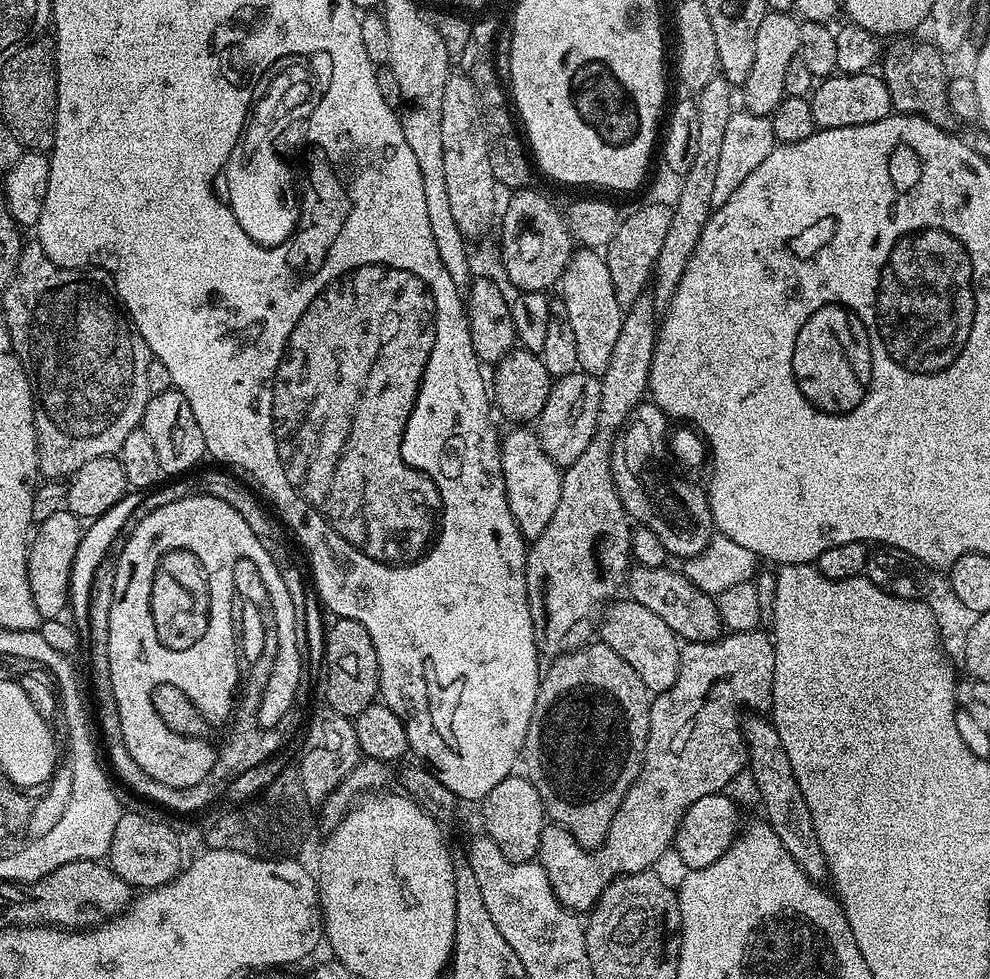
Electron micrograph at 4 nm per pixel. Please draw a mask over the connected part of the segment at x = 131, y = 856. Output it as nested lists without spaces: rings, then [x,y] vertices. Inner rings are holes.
[[[121,811],[112,839],[110,867],[118,874],[118,878],[132,885],[133,889],[155,890],[182,871],[180,840],[175,830],[160,820],[151,820],[140,812]]]

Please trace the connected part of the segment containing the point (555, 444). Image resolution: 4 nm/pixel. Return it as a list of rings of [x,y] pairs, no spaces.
[[[579,370],[561,376],[553,383],[550,398],[546,398],[542,414],[534,421],[534,431],[540,440],[542,450],[555,464],[561,466],[573,464],[582,455],[582,450],[590,446],[590,438],[594,438],[596,433],[602,398],[600,385],[601,377]]]

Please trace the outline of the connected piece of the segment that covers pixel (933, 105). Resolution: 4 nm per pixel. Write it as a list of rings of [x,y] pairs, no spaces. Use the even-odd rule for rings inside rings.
[[[906,38],[901,40],[889,43],[892,44],[889,48],[887,45],[880,64],[880,74],[890,91],[893,109],[901,115],[922,116],[944,131],[955,129],[958,121],[950,108],[950,74],[946,72],[943,53],[927,41],[908,42],[906,40],[909,39]]]

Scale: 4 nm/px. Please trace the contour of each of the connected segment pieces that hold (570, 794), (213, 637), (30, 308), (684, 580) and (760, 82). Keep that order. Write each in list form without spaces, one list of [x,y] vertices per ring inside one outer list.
[[[589,642],[571,654],[553,659],[549,664],[552,665],[549,668],[547,665],[540,677],[540,689],[536,695],[534,714],[530,718],[530,726],[526,730],[524,739],[522,764],[528,767],[526,775],[542,798],[547,819],[551,823],[561,824],[562,827],[567,828],[568,833],[579,844],[591,850],[597,848],[606,838],[606,834],[610,830],[610,822],[614,822],[614,814],[618,814],[618,806],[622,806],[622,798],[628,793],[630,786],[640,773],[646,750],[646,738],[650,734],[650,710],[652,709],[653,693],[648,691],[646,682],[642,682],[642,678],[638,678],[637,672],[631,668],[630,662],[626,662],[626,658],[614,654],[614,650],[610,650],[610,646],[606,646],[602,642]]]
[[[197,494],[183,496],[181,500],[170,502],[168,505],[158,507],[152,513],[145,514],[144,517],[135,521],[135,525],[136,529],[129,534],[124,549],[115,557],[116,573],[113,576],[113,605],[110,606],[109,644],[107,646],[109,680],[112,683],[114,698],[117,699],[117,704],[124,704],[124,696],[140,696],[140,692],[144,692],[144,696],[152,696],[155,688],[160,684],[178,686],[180,690],[184,690],[189,695],[193,706],[204,720],[208,719],[212,724],[220,724],[227,716],[229,719],[233,715],[234,701],[238,696],[238,685],[242,680],[241,659],[238,655],[235,630],[231,628],[228,602],[228,595],[230,595],[228,582],[232,576],[232,563],[238,563],[245,558],[250,563],[261,562],[265,555],[264,550],[258,544],[258,539],[252,536],[241,514],[235,512],[234,506],[227,505],[226,502],[212,496]]]
[[[25,243],[21,247],[20,261],[16,263],[16,273],[13,274],[12,281],[2,293],[2,300],[4,300],[2,315],[6,318],[6,326],[10,330],[12,349],[18,354],[18,358],[28,375],[28,380],[32,384],[40,476],[44,478],[68,478],[82,466],[86,466],[86,462],[90,462],[90,458],[102,458],[119,453],[123,440],[130,435],[130,430],[141,427],[150,395],[146,386],[146,366],[150,359],[150,353],[142,334],[136,329],[127,312],[124,311],[120,297],[116,294],[116,288],[112,285],[112,277],[107,272],[103,272],[101,268],[63,268],[54,262],[50,262],[50,258],[46,258],[40,243],[31,243]]]
[[[672,566],[663,568],[633,567],[629,571],[626,581],[626,592],[631,599],[636,600],[646,610],[658,614],[666,626],[670,626],[672,633],[684,642],[710,642],[718,640],[722,635],[719,606],[713,593],[703,592],[694,584],[690,576],[683,571],[672,569]]]
[[[769,10],[764,13],[762,23],[758,26],[758,39],[754,42],[754,62],[751,63],[750,74],[746,74],[746,82],[742,86],[743,107],[747,111],[771,117],[772,111],[784,101],[786,70],[790,67],[790,62],[800,55],[800,25],[801,21],[791,11]]]

